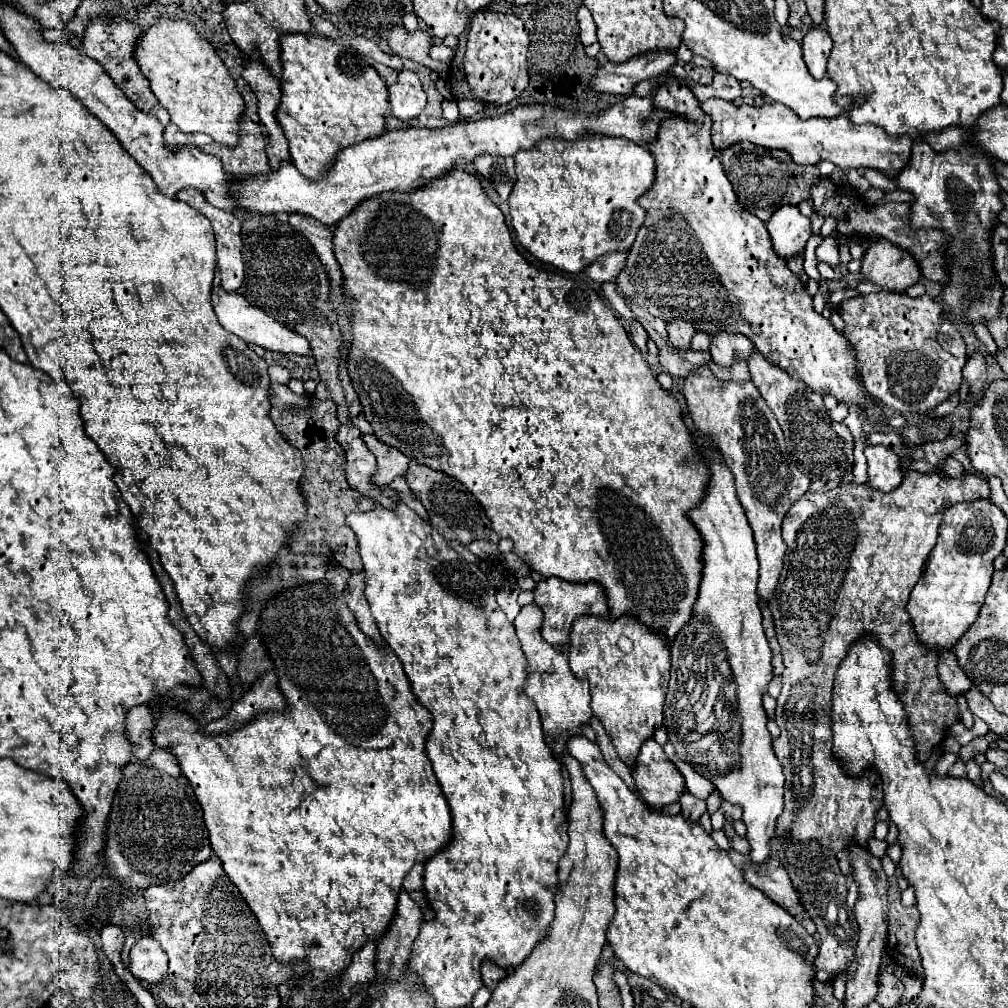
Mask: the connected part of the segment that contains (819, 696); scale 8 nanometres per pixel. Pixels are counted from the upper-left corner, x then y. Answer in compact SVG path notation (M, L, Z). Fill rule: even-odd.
M908 469L900 487L890 493L872 491L868 483L848 483L834 489L806 491L784 517L782 539L786 541L788 549L776 591L768 603L774 615L776 637L784 659L784 687L774 713L774 721L780 727L780 737L774 739L772 747L786 775L784 813L780 815L778 831L790 831L796 843L818 839L820 845L840 853L850 847L850 843L860 843L866 847L866 839L874 833L876 811L882 805L880 777L874 771L864 771L860 777L846 777L832 755L832 683L840 661L854 641L864 635L872 635L872 639L892 653L892 685L908 711L918 757L922 761L926 761L944 741L948 729L960 721L956 697L948 695L938 679L938 651L928 649L918 641L912 619L906 611L906 603L910 599L910 591L922 577L924 563L932 547L936 545L942 509L958 501L974 501L984 497L990 497L990 487L982 475L964 471L960 477L942 477L938 473L918 473Z

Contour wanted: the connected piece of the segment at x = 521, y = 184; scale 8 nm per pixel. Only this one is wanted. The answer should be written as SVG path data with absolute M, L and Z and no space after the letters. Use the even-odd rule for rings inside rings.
M584 135L586 139L578 139L578 141L566 141L566 139L542 139L540 143L536 143L536 147L532 147L532 151L520 151L520 155L514 155L516 161L516 183L514 189L508 197L508 205L510 205L510 217L512 217L512 227L516 231L516 237L520 241L520 245L524 249L528 249L538 261L554 265L562 271L570 271L570 273L578 273L584 267L588 267L590 263L594 263L598 257L610 253L610 251L626 251L632 247L636 233L640 229L640 225L644 223L644 209L638 205L638 197L648 191L648 187L652 185L654 173L656 173L656 165L654 165L654 157L650 155L650 151L646 147L640 147L628 139L620 139L620 137L606 137L606 135Z

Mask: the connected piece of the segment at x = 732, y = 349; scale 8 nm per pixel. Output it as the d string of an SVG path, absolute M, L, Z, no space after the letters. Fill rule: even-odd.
M720 331L710 337L710 355L718 365L730 367L738 359L748 359L754 345L746 335L736 335L728 331Z

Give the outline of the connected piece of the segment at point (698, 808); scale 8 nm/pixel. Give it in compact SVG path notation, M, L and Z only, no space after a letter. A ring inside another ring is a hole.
M684 791L684 795L680 797L680 805L682 805L684 817L690 819L690 821L698 821L700 815L706 811L706 801L696 799L696 797L690 795L688 791Z

